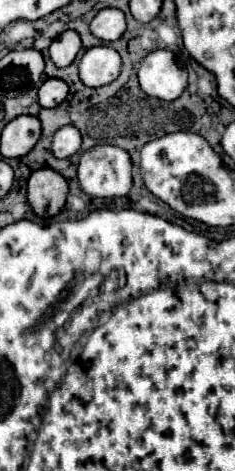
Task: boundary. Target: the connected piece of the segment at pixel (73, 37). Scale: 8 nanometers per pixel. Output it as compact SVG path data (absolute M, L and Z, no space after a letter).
M65 31L61 33L53 43L51 43L51 49L49 49L49 55L51 55L51 61L57 65L57 67L67 67L71 65L71 61L77 57L77 53L81 51L81 37L77 31Z

